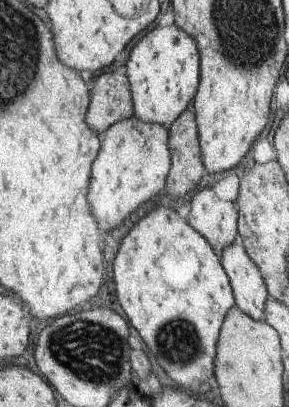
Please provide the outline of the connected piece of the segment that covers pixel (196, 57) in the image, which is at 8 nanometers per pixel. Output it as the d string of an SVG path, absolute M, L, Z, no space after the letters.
M178 25L156 26L133 47L126 70L133 90L135 115L145 122L159 123L170 128L186 108L194 103L201 82L201 51L197 41Z

